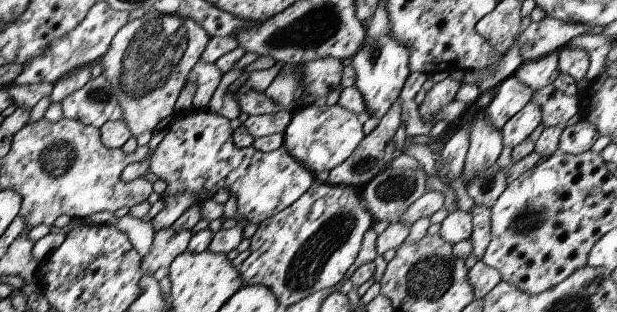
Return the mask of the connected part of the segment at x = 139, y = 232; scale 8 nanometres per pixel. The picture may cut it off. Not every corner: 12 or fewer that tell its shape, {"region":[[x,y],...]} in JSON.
{"region":[[127,213],[97,214],[95,225],[125,232],[141,257],[149,252],[155,231],[151,221]]}

